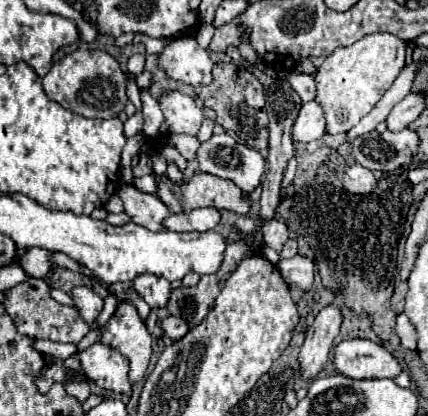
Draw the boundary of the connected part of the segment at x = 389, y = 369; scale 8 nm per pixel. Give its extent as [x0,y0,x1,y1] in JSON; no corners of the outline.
[334,338,402,378]

